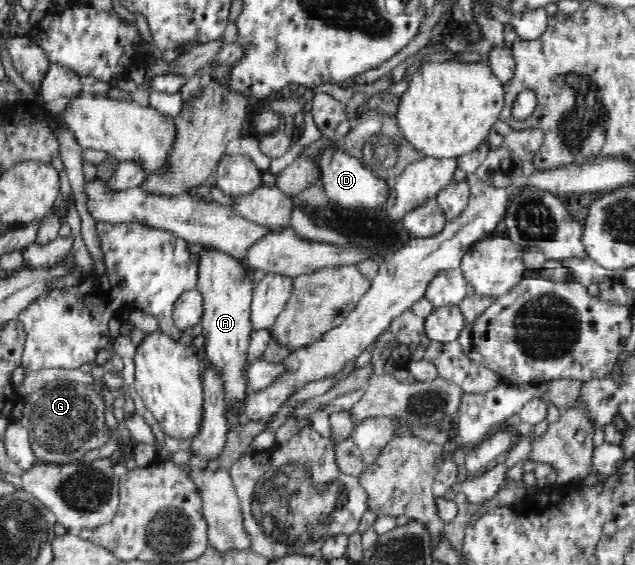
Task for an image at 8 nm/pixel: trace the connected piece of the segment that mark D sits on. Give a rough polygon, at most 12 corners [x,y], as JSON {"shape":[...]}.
{"shape":[[340,148],[321,151],[337,208],[383,208],[389,184]]}

